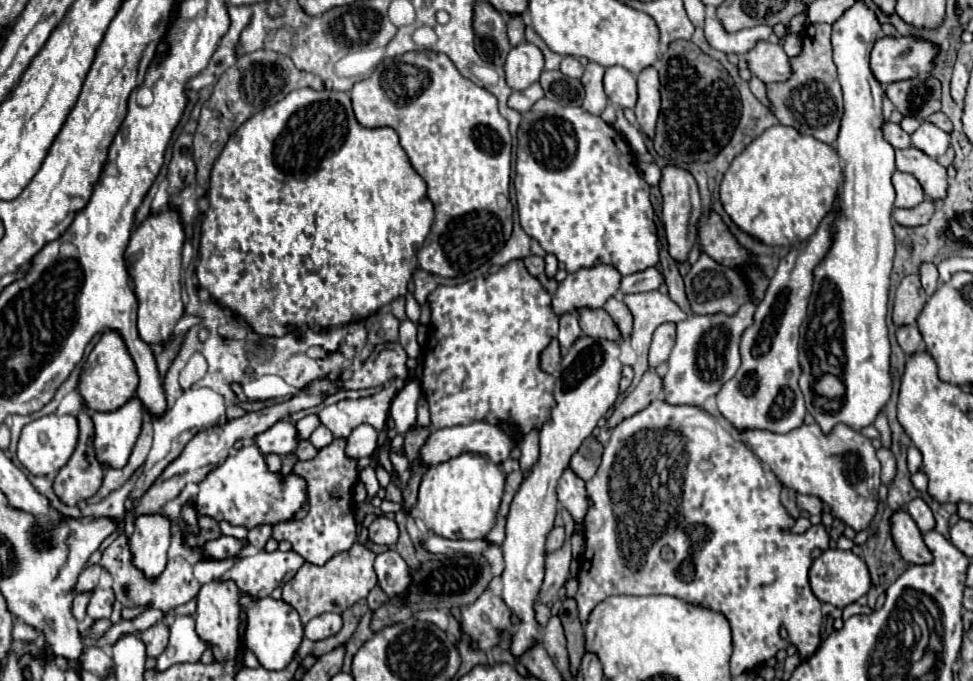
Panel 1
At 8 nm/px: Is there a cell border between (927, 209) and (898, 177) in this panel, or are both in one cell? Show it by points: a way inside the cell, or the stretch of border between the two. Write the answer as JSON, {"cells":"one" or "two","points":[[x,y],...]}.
{"cells":"two","points":[[894,207],[902,209],[915,208],[915,206],[919,206],[921,202],[927,200]]}

